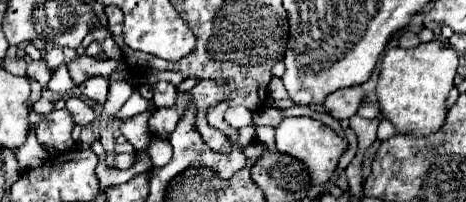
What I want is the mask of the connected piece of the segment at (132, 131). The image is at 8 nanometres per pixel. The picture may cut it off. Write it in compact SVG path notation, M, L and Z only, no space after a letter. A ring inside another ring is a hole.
M147 109L135 117L131 117L129 121L121 121L121 131L123 135L127 137L127 141L137 149L137 151L145 151L147 145L149 145L149 127L147 127L147 121L151 117L153 109Z

